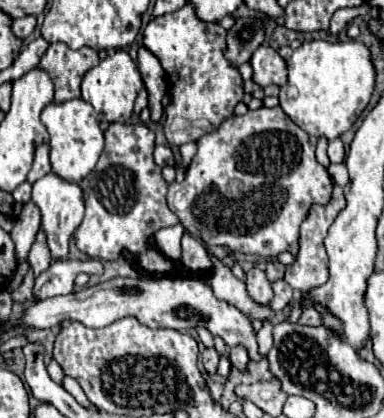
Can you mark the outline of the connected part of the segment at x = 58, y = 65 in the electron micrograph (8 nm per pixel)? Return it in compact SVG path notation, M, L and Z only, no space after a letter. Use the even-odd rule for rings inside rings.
M51 44L39 62L39 68L47 70L55 84L55 102L65 102L81 96L81 80L87 70L99 64L99 56L93 48L71 50L67 44Z

